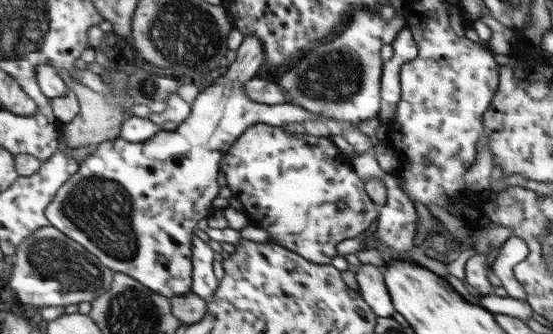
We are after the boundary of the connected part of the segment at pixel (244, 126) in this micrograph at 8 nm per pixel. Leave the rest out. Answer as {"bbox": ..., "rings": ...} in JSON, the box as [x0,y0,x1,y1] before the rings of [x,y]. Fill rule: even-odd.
{"bbox":[47,36,321,298],"rings":[[[244,36],[240,47],[236,50],[237,57],[235,61],[228,65],[228,71],[225,75],[219,77],[213,81],[213,85],[207,87],[203,92],[197,95],[196,99],[192,103],[192,113],[187,120],[182,121],[175,130],[161,130],[153,139],[144,142],[129,141],[127,138],[117,138],[113,141],[106,141],[105,143],[97,145],[97,148],[89,154],[88,158],[82,161],[80,172],[76,176],[73,176],[71,181],[61,188],[59,195],[54,202],[48,207],[47,215],[51,221],[52,226],[58,227],[61,231],[64,231],[70,238],[81,243],[90,249],[95,255],[98,255],[107,267],[113,269],[113,271],[119,273],[129,274],[131,277],[137,278],[141,283],[148,285],[151,289],[154,289],[157,293],[164,295],[165,297],[174,298],[179,297],[182,294],[186,294],[192,291],[193,288],[193,273],[194,273],[194,261],[193,261],[193,227],[199,223],[202,219],[207,219],[209,215],[209,209],[211,209],[211,201],[217,197],[219,193],[219,183],[217,183],[217,177],[219,177],[219,163],[227,153],[230,145],[240,136],[247,133],[254,128],[267,124],[270,126],[285,126],[288,123],[297,123],[299,121],[307,121],[313,119],[321,119],[319,115],[311,113],[310,111],[303,111],[303,107],[299,105],[293,105],[291,103],[267,105],[257,103],[248,99],[247,94],[243,90],[245,81],[251,81],[256,78],[257,71],[263,67],[266,57],[263,51],[262,41],[257,36]]]}

